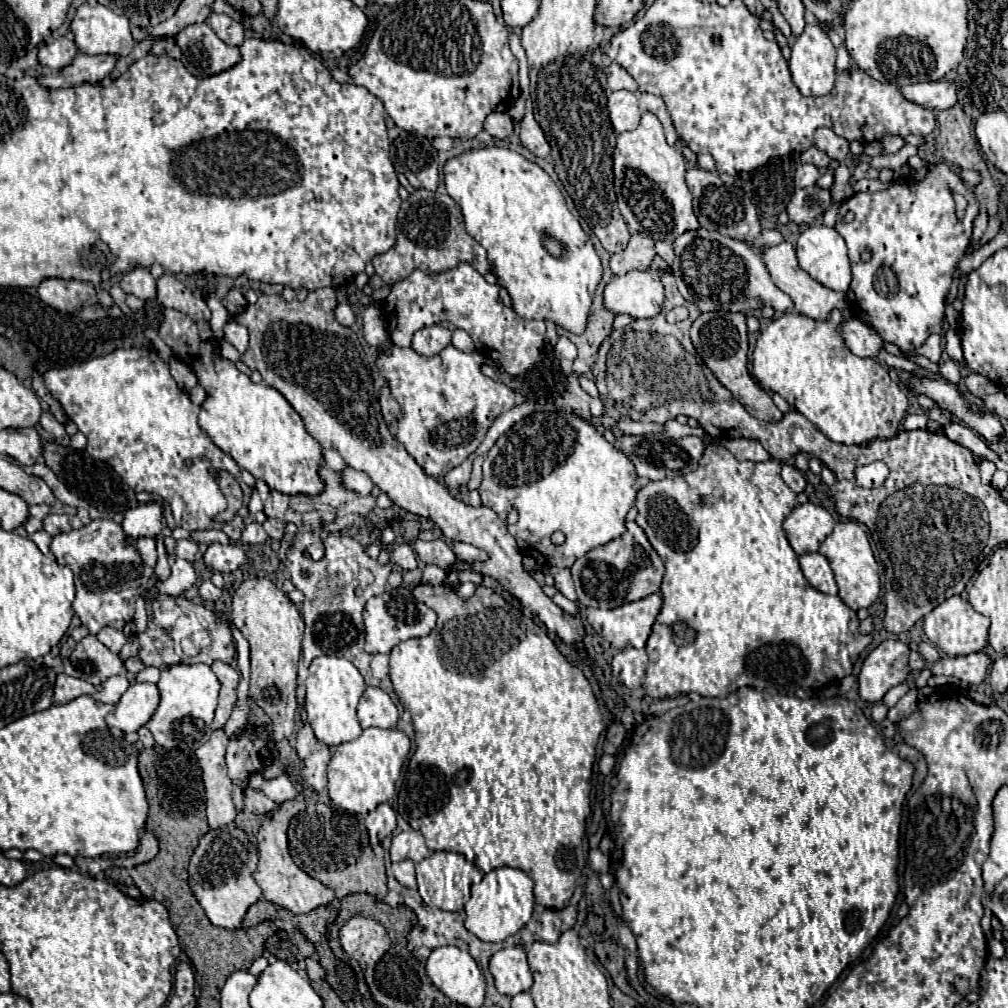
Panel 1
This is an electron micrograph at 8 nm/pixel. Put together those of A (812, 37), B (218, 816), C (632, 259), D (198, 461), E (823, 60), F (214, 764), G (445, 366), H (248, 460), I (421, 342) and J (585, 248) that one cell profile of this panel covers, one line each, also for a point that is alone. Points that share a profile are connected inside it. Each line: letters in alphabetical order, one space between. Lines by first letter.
A E
B F
C
D
G
H
I
J

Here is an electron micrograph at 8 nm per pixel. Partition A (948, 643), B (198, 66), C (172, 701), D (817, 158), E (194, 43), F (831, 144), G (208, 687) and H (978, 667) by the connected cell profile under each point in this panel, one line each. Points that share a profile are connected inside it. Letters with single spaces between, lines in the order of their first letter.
A
B E
C G
D
F
H

